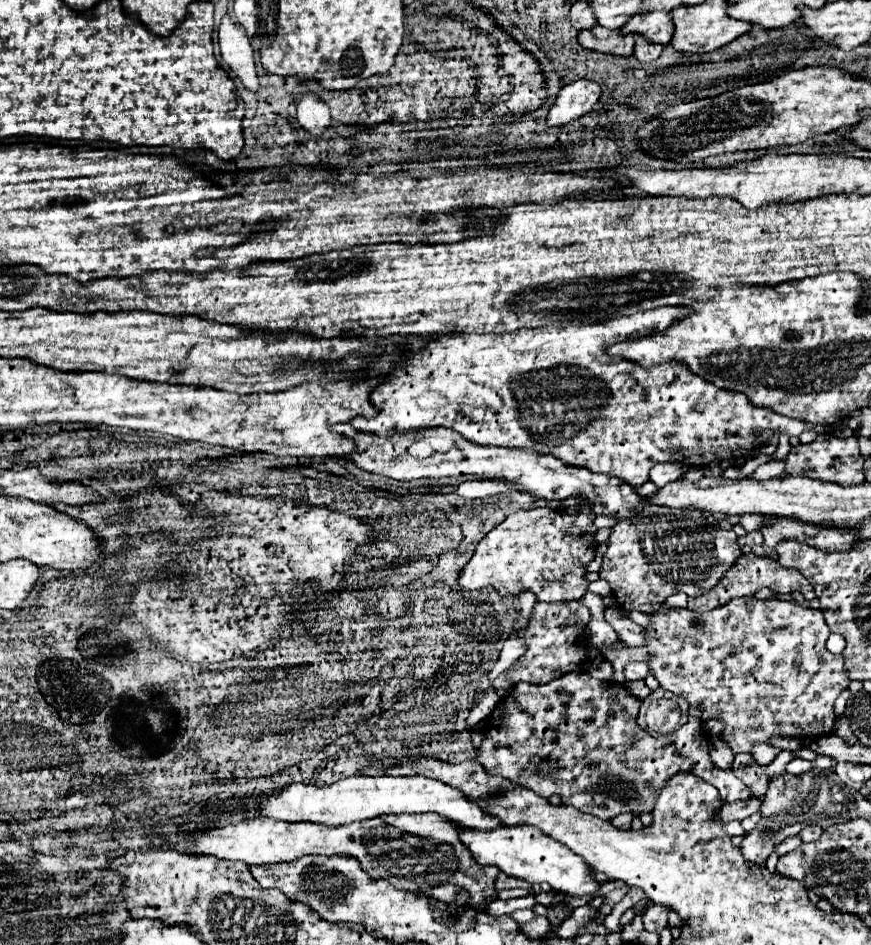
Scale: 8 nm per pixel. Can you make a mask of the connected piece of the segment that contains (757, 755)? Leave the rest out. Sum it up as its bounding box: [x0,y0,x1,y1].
[752,745,778,765]

